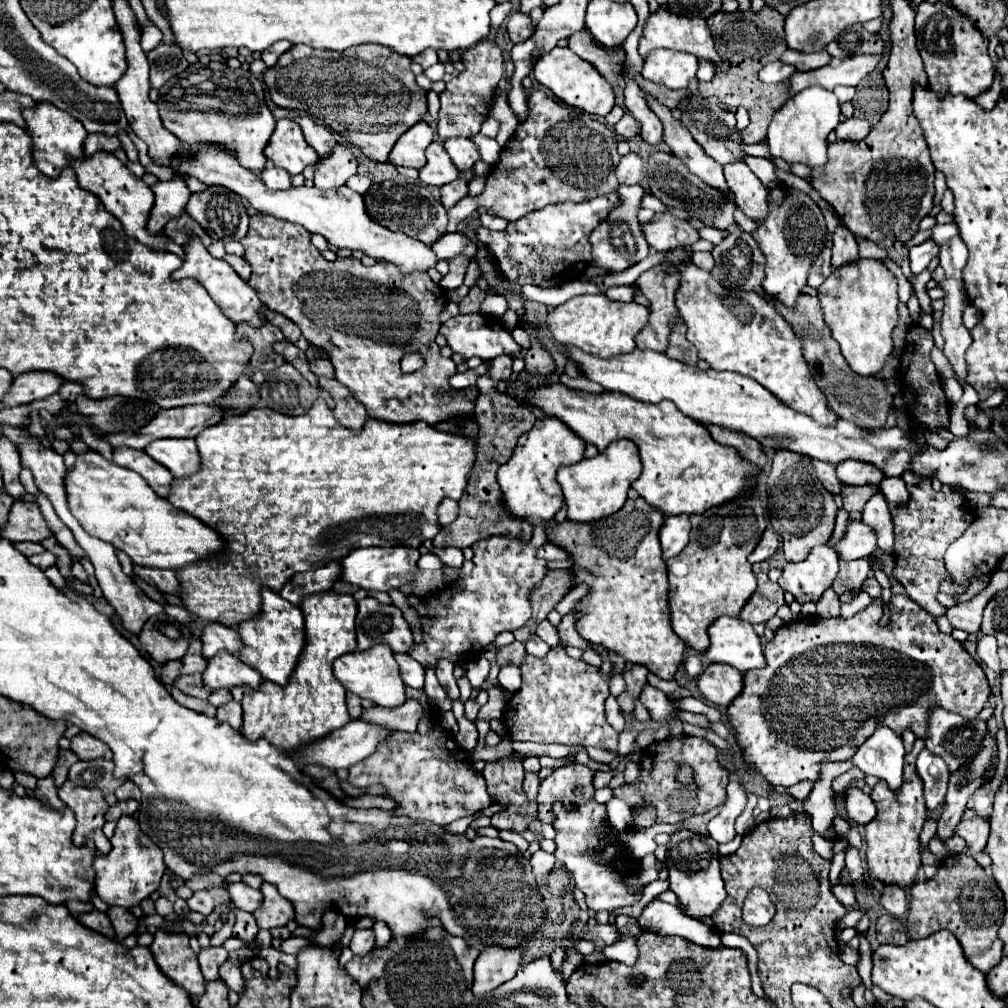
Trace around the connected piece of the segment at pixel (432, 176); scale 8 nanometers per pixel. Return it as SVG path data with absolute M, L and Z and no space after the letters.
M432 142L426 150L426 166L420 168L420 182L430 186L444 186L446 182L454 182L458 178L454 162L448 158L448 152L440 142Z

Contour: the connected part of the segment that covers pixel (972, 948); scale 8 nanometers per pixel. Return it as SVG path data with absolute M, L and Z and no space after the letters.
M952 854L952 856L944 858L942 864L938 866L938 872L934 878L930 878L926 882L916 882L910 886L910 910L906 916L908 936L912 936L914 940L920 940L920 938L926 938L928 934L932 934L934 930L946 928L960 940L966 958L982 972L990 972L990 968L994 968L1002 960L1002 946L1004 944L998 938L998 928L1000 928L1002 920L1004 920L1002 890L998 888L992 874L988 874L982 866L976 864L976 860L972 860L966 854Z

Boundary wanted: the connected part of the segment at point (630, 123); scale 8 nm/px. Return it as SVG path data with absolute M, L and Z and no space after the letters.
M624 114L622 120L614 126L616 134L622 136L622 138L634 138L640 134L640 128L638 128L638 122L630 116L630 114Z

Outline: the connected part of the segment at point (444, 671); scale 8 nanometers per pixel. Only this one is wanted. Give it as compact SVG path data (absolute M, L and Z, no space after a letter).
M440 660L438 666L436 666L436 676L438 676L440 686L446 690L448 698L450 698L450 700L458 700L460 692L458 692L456 678L454 678L454 664L448 662L448 660Z

